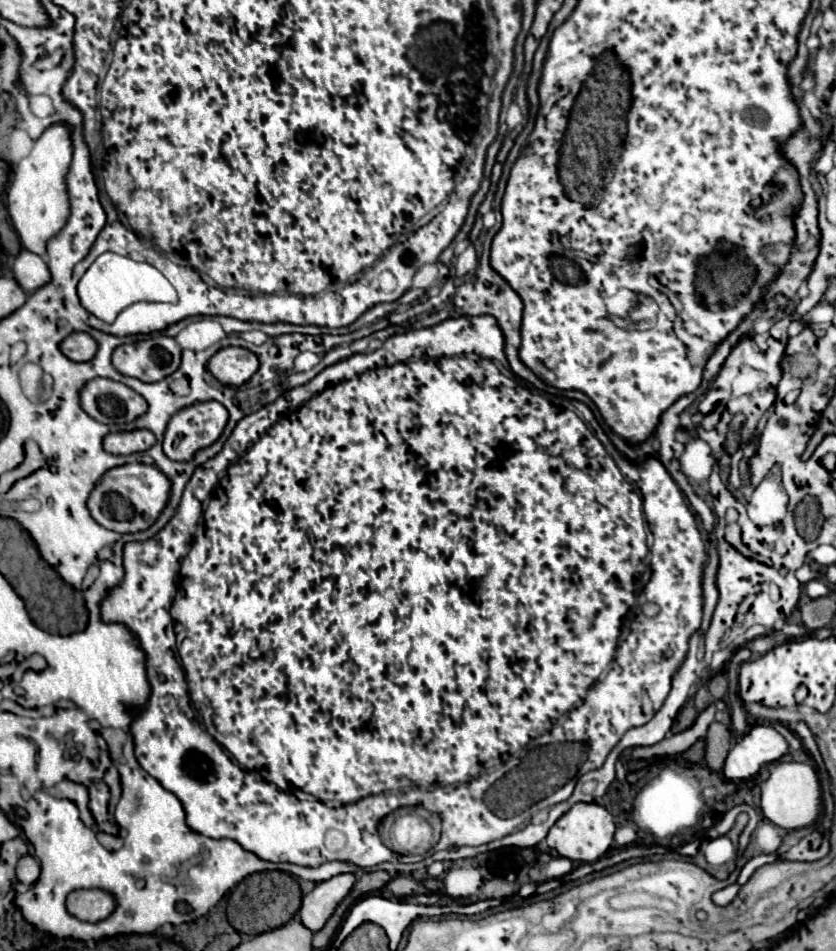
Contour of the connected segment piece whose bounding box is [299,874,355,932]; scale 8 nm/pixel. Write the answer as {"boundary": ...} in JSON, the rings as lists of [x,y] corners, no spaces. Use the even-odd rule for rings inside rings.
{"boundary":[[[337,874],[325,882],[319,882],[301,900],[299,918],[301,918],[303,926],[309,928],[311,932],[321,930],[323,924],[329,920],[331,912],[337,908],[337,904],[353,888],[353,884],[355,884],[353,874]]]}

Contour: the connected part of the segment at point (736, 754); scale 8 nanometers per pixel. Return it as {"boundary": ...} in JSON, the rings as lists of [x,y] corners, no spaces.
{"boundary":[[[757,724],[733,744],[725,760],[723,774],[729,780],[751,778],[765,764],[781,760],[787,752],[789,744],[777,730],[769,724]]]}

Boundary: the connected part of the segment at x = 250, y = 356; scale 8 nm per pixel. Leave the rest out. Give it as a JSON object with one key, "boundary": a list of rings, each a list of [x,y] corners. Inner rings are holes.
{"boundary":[[[223,348],[207,364],[207,370],[225,386],[243,386],[259,370],[259,358],[247,348]]]}

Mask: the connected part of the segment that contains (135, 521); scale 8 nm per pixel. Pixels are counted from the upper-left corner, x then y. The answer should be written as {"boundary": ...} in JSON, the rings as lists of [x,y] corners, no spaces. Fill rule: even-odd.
{"boundary":[[[125,464],[121,468],[109,470],[101,478],[101,482],[93,488],[87,504],[91,516],[103,528],[119,534],[135,534],[155,524],[155,520],[167,506],[169,498],[171,498],[171,482],[163,472],[159,472],[159,468],[147,464]]]}

